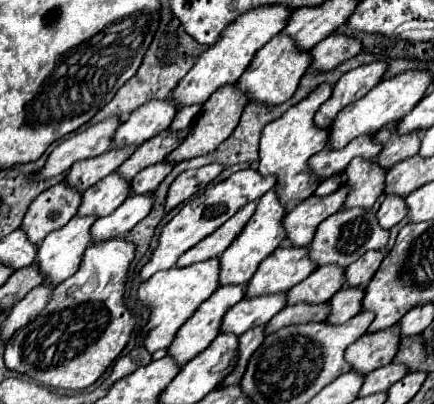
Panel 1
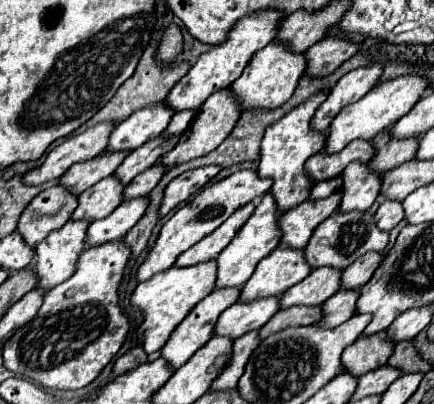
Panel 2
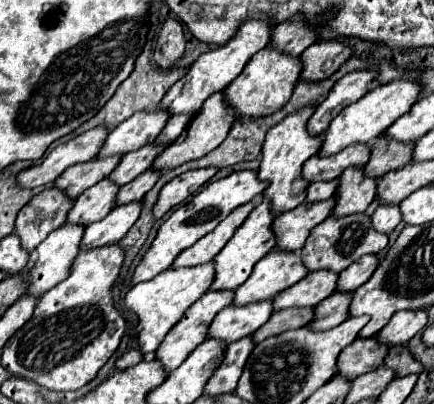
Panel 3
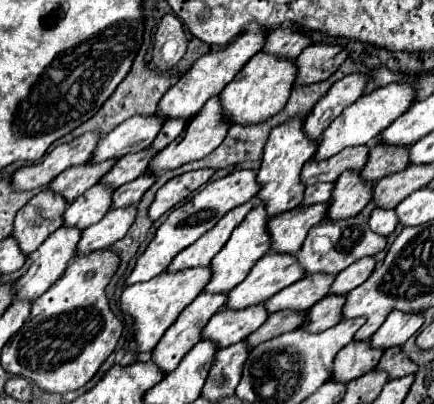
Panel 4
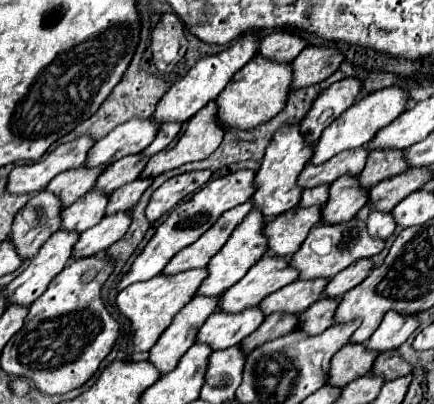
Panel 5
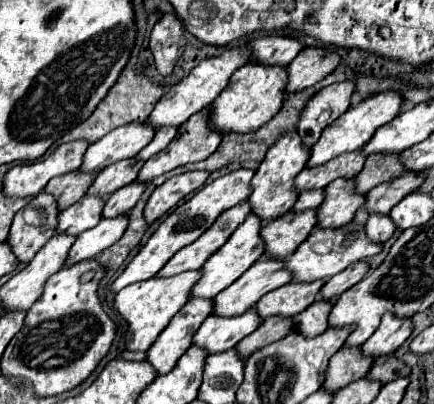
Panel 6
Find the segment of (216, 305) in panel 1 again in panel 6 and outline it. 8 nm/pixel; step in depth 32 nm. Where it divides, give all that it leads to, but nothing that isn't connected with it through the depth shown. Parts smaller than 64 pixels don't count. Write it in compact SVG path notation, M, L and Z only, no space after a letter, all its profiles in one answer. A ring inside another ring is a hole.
M190 298L190 302L172 318L172 324L164 330L164 336L152 344L148 350L148 362L156 368L158 374L168 374L180 356L192 346L192 336L200 324L212 314L214 300L208 298Z

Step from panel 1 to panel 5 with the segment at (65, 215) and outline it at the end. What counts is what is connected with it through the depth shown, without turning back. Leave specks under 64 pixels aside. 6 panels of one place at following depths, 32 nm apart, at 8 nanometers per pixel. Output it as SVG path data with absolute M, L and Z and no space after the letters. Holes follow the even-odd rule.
M40 190L16 214L10 240L14 240L22 258L32 258L38 248L60 228L62 210L64 206L58 196L48 190Z

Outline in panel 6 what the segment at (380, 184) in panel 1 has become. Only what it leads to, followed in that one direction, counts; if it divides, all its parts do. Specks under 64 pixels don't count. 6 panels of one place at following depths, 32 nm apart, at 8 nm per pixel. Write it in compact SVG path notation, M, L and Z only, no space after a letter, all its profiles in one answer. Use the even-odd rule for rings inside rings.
M338 178L326 188L326 198L324 204L318 208L318 226L338 226L338 224L348 224L356 210L364 206L366 196L356 192L356 182L354 178L344 180Z

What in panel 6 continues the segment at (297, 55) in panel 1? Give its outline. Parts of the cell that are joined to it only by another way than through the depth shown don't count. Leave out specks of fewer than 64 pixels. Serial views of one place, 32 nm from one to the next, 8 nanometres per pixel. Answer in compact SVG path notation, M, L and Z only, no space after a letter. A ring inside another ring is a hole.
M246 64L238 68L230 84L220 92L220 96L214 100L210 122L212 126L226 134L226 132L254 132L254 128L260 128L270 118L274 118L282 104L284 104L284 90L288 84L288 72L284 66L270 66L270 64Z

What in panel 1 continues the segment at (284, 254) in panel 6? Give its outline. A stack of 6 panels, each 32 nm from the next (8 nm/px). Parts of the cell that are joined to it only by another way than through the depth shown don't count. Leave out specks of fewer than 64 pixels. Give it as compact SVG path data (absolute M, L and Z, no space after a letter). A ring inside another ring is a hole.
M340 186L336 192L328 196L310 196L300 206L290 210L284 216L284 228L290 244L308 246L314 238L318 224L326 220L330 214L342 210L346 196L348 196L348 186Z

